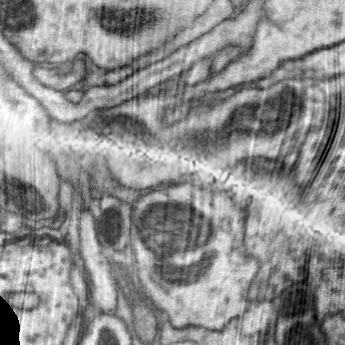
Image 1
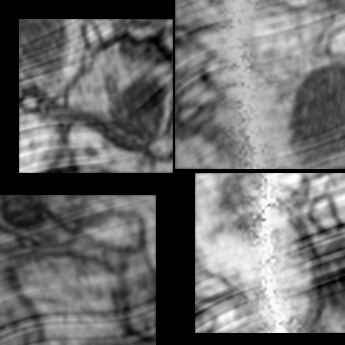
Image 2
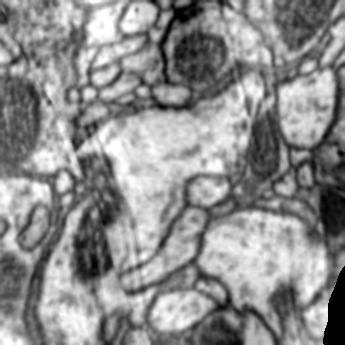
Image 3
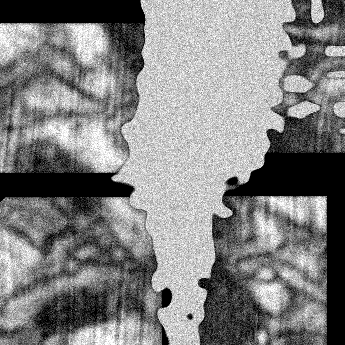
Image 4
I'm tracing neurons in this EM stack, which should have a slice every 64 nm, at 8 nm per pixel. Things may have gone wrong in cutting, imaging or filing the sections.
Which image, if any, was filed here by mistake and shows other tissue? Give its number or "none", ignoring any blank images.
1

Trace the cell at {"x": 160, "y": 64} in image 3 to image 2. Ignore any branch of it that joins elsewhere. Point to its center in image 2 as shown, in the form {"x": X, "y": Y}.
{"x": 179, "y": 62}

